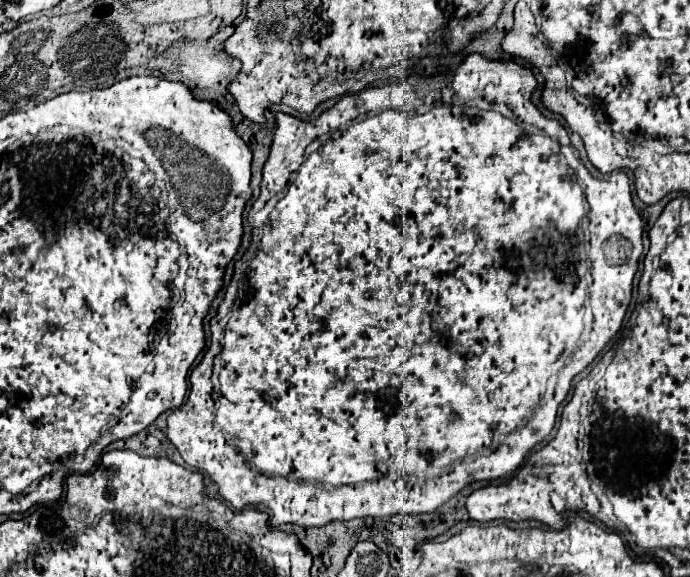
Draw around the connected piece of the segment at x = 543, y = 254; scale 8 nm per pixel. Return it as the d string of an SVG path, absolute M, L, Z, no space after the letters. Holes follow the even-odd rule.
M471 54L471 56L467 56L467 58L465 58L465 60L463 60L463 62L461 62L461 64L459 64L459 66L457 66L457 67L456 67L456 68L455 68L455 69L453 69L453 70L451 70L451 72L443 72L443 73L441 73L441 72L437 72L437 73L435 73L435 75L433 75L433 76L429 76L429 77L428 77L428 76L427 76L427 75L424 75L424 74L423 74L423 73L422 73L422 72L420 72L420 71L419 71L419 72L415 72L415 73L413 73L413 74L412 74L412 75L410 75L410 76L409 76L409 77L408 77L408 78L407 78L407 82L398 82L398 83L390 83L390 84L387 84L387 86L383 86L383 88L371 88L371 90L363 90L363 92L359 92L359 94L357 94L357 96L355 96L355 94L347 94L347 96L343 96L343 98L341 98L341 100L339 100L339 102L337 102L337 104L335 104L335 106L333 106L333 108L331 108L331 110L327 110L327 112L323 112L323 114L321 114L321 116L319 116L319 118L317 118L317 120L313 120L313 122L303 122L303 120L299 120L299 118L295 118L295 116L289 116L289 114L283 114L283 112L277 112L277 114L275 114L275 118L277 118L277 130L275 130L275 136L273 136L273 146L271 146L271 154L269 154L269 158L267 158L267 162L265 162L265 168L263 168L263 182L261 182L261 184L260 184L260 195L259 195L259 197L258 197L258 199L257 199L257 200L256 200L256 201L255 201L255 202L254 202L254 204L253 204L253 206L252 206L252 208L251 208L251 211L250 211L250 212L249 212L249 213L255 213L255 212L258 212L258 211L260 211L260 210L262 210L262 209L263 209L263 208L264 208L264 206L265 206L265 205L266 205L266 203L267 203L267 202L268 202L268 201L269 201L269 199L270 199L270 198L271 198L271 197L272 197L272 196L273 196L273 194L279 194L279 192L283 192L283 190L285 190L285 192L283 192L283 194L281 194L281 198L279 198L279 202L277 202L277 204L275 204L275 208L273 208L273 210L271 210L271 214L269 214L269 218L267 218L267 224L265 224L265 226L263 226L263 234L261 234L261 240L259 240L259 244L257 244L257 248L255 248L255 240L253 240L253 244L251 244L251 248L249 248L249 250L247 250L247 252L245 252L245 254L243 254L243 258L241 258L241 260L239 260L239 262L237 262L237 264L235 264L235 273L234 273L234 275L233 275L233 277L232 277L232 280L231 280L231 282L230 282L230 284L229 284L229 286L228 286L228 287L227 287L227 289L226 289L226 292L225 292L225 297L224 297L224 300L223 300L223 301L222 301L222 303L221 303L221 304L220 304L220 306L219 306L219 308L218 308L218 312L217 312L217 314L216 314L216 315L215 315L215 316L214 316L214 317L213 317L213 318L212 318L212 320L211 320L211 322L210 322L210 330L211 330L211 336L223 336L223 337L222 337L222 340L221 340L221 343L222 343L222 344L220 344L220 343L219 343L219 342L218 342L218 341L216 341L216 340L215 340L215 341L212 341L212 342L211 342L211 345L210 345L210 346L209 346L209 348L207 348L207 352L205 352L205 354L203 354L203 360L201 360L201 362L199 362L199 364L197 364L197 366L195 366L195 370L193 370L193 372L191 372L191 390L189 390L189 396L187 396L187 400L185 400L185 402L183 402L183 404L181 404L181 406L179 406L179 408L177 408L177 410L173 410L173 412L171 412L171 416L169 416L169 418L167 418L167 438L169 438L169 440L171 440L171 444L173 444L173 446L175 446L175 448L177 448L177 450L179 450L179 454L181 454L181 458L183 458L183 460L185 460L185 464L187 464L187 466L191 466L191 468L195 468L195 470L199 470L199 472L207 472L207 474L209 474L209 478L211 478L211 480L213 480L213 482L215 482L215 484L217 484L217 486L219 486L219 494L221 494L221 496L223 496L223 498L225 498L225 500L227 500L227 502L229 502L229 504L231 504L231 506L233 506L233 508L237 508L237 510L241 510L241 508L243 508L243 506L249 506L249 504L267 504L267 508L269 508L269 510L271 510L271 524L273 524L273 526L279 526L279 524L287 524L287 522L291 522L291 524L299 524L299 526L307 526L307 528L309 528L309 526L323 526L323 524L327 524L327 522L333 522L333 520L353 520L353 518L363 518L363 516L373 516L373 518L375 518L375 516L391 516L391 514L397 514L397 512L409 512L409 514L425 514L425 512L435 512L435 510L437 510L437 508L439 508L439 506L441 506L441 504L443 504L443 502L447 502L447 500L449 500L449 498L453 498L453 496L455 496L455 494L457 494L457 492L461 492L461 490L463 490L463 488L465 488L465 486L469 486L469 484L473 484L473 482L481 482L481 480L495 480L495 478L501 478L501 476L507 476L507 474L511 474L511 472L515 472L515 470L517 470L517 468L519 468L519 464L521 464L521 462L523 462L523 460L525 460L525 456L527 456L527 454L529 454L529 450L531 450L531 448L533 448L533 446L537 446L537 444L539 444L539 442L541 442L541 440L543 440L543 438L545 438L545 436L547 436L547 434L549 434L549 432L551 432L551 428L553 428L553 424L555 424L555 416L557 416L557 408L559 408L559 404L561 404L561 402L563 402L563 400L565 400L565 396L567 396L567 395L568 395L568 393L569 393L569 392L570 392L570 389L571 389L571 382L572 382L572 380L573 380L573 378L574 378L574 377L575 377L575 376L576 376L576 375L578 375L578 374L579 374L579 373L581 373L581 372L582 372L582 371L583 371L583 370L584 370L584 369L585 369L585 368L586 368L586 367L587 367L587 366L588 366L588 365L589 365L589 364L590 364L590 363L591 363L591 362L592 362L592 361L593 361L593 360L594 360L594 359L595 359L595 357L597 357L597 356L598 356L598 355L599 355L599 354L600 354L600 353L601 353L601 350L603 350L603 348L605 348L605 346L607 346L607 344L609 344L609 340L611 340L611 338L613 338L613 336L615 336L615 334L617 334L617 330L619 330L619 328L621 328L621 324L623 324L623 318L625 318L625 312L627 312L627 306L629 306L629 302L631 302L631 290L633 290L633 278L635 278L635 272L637 272L637 264L639 264L639 256L641 256L641 252L643 252L643 242L641 242L641 234L643 234L643 220L641 220L641 216L639 216L639 214L637 214L637 210L635 210L635 206L633 206L633 202L631 202L631 176L629 176L629 174L627 174L627 172L625 172L625 170L617 170L617 172L611 172L611 174L607 174L607 176L601 176L601 178L593 178L593 176L591 176L591 174L589 174L589 172L587 172L587 168L585 168L585 166L583 166L583 164L579 164L579 168L577 168L577 176L575 176L575 172L573 172L573 170L571 170L571 168L569 168L569 166L567 166L567 162L565 162L565 156L563 156L563 154L561 154L561 150L559 150L559 148L561 148L561 146L560 146L560 144L566 144L566 145L568 145L568 146L571 146L571 147L572 147L572 145L571 145L571 143L570 143L570 139L569 139L569 135L568 135L568 132L567 132L567 130L566 130L566 129L565 129L565 128L564 128L564 127L562 127L562 126L559 126L559 122L557 122L557 120L549 120L549 118L545 118L545 116L543 116L543 114L541 114L541 110L539 110L539 108L537 108L537 106L535 106L535 104L533 104L533 102L531 102L531 92L533 92L533 90L535 90L535 88L537 88L537 80L535 80L535 76L533 76L533 72L531 72L531 68L527 68L527 66L519 66L519 64L513 64L513 62L493 62L493 60L487 60L487 58L483 58L483 56L479 56L479 54ZM359 114L365 114L365 118L363 118L363 120L357 120L357 122L353 122L353 124L347 124L347 126L349 126L349 128L345 128L345 122L351 122L351 120L355 120L355 118L357 118L357 116L359 116ZM315 138L319 138L319 140L317 140L317 144L315 144L315 146L319 146L319 148L315 148L315 150L311 150L311 148L309 148L309 152L305 152L305 148L307 148L307 146L309 146L309 144L311 144L311 142L313 142L313 140L315 140ZM585 198L587 198L587 204L589 204L589 210L587 210L587 222L589 222L589 224L587 224L587 228L589 228L589 232L591 232L591 240L589 240L589 244L591 244L591 250L589 250L589 260L591 260L591 274L590 274L590 271L589 271L589 267L588 267L588 265L587 265L587 264L586 264L586 263L585 263L585 261L583 261L583 260L585 260L585 250L583 250L583 230L581 230L581 222L583 222L583 216L585 216Z

